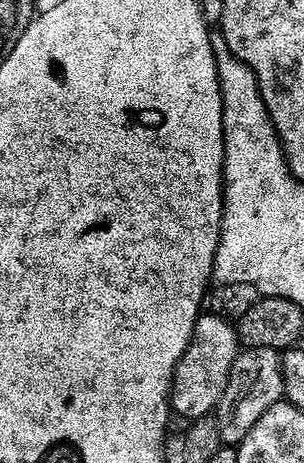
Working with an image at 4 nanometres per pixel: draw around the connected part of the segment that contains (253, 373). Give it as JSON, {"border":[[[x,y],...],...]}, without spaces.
{"border":[[[245,347],[232,364],[228,388],[224,388],[224,396],[220,396],[216,407],[223,443],[237,447],[244,436],[248,436],[252,424],[256,424],[256,420],[260,420],[268,408],[272,408],[275,402],[283,401],[283,398],[281,353],[272,348]]]}

